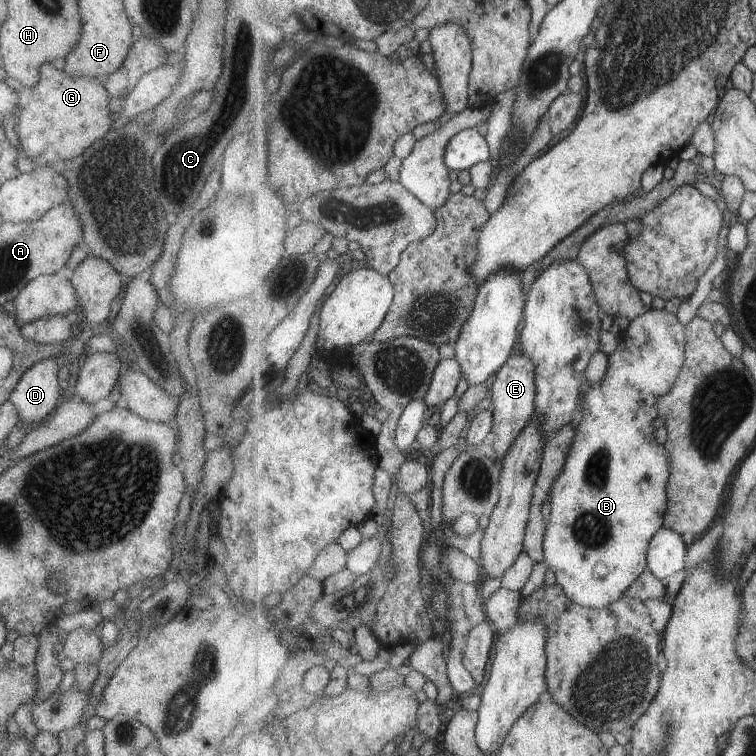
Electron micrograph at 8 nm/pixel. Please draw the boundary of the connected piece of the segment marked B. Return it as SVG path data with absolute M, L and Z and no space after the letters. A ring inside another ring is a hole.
M652 309L644 315L630 321L628 327L619 332L617 338L617 347L609 355L610 363L607 374L603 380L589 385L586 393L583 395L582 412L584 417L578 419L574 424L575 433L571 444L568 447L567 456L561 468L561 472L555 477L552 486L550 504L550 523L546 528L544 538L544 555L547 567L554 572L557 582L564 588L564 591L577 604L590 609L604 609L610 604L617 602L626 594L629 587L640 578L641 574L648 568L648 552L652 538L664 526L664 518L668 511L669 495L667 492L668 480L672 474L672 466L670 465L670 456L665 450L664 445L659 444L655 440L655 428L653 422L660 415L658 403L661 398L668 394L675 386L676 380L680 376L681 370L684 368L686 361L686 347L688 346L686 338L686 326L679 322L679 318L675 314L667 312L665 309Z

